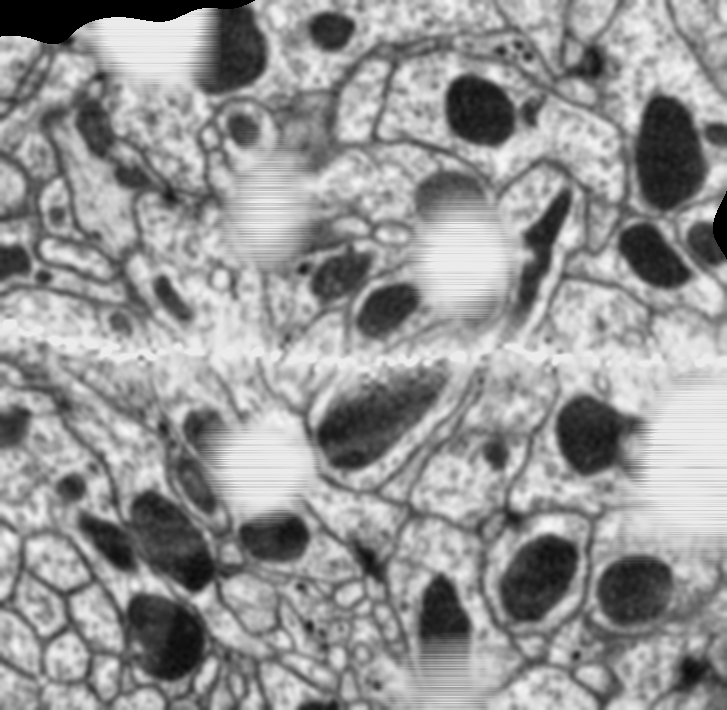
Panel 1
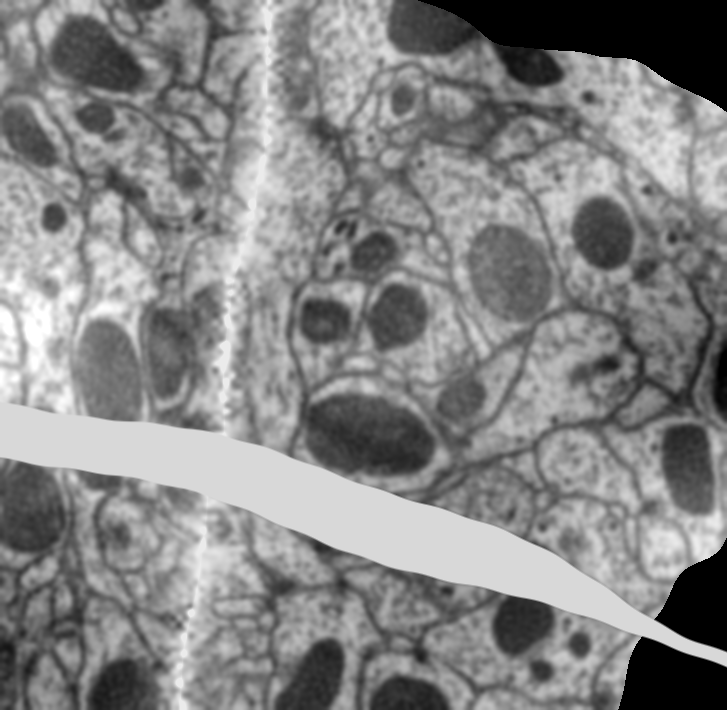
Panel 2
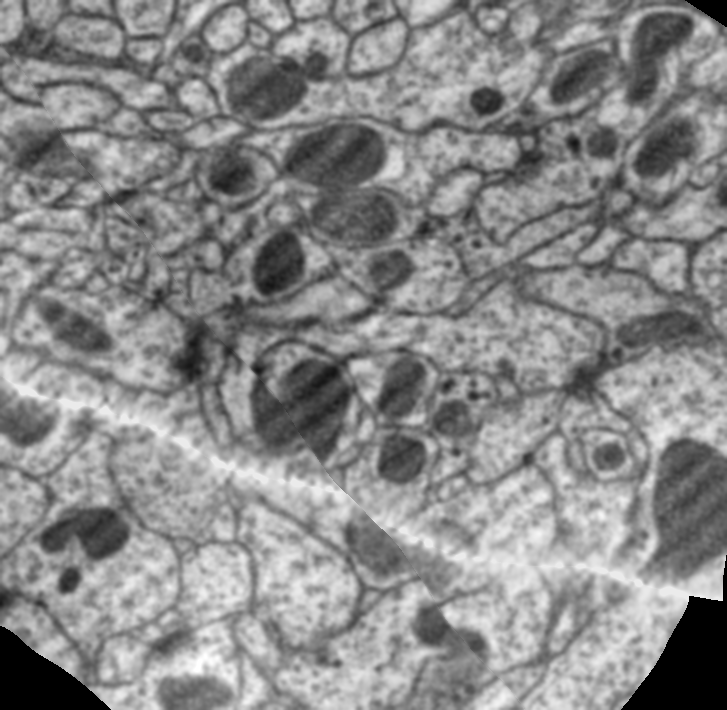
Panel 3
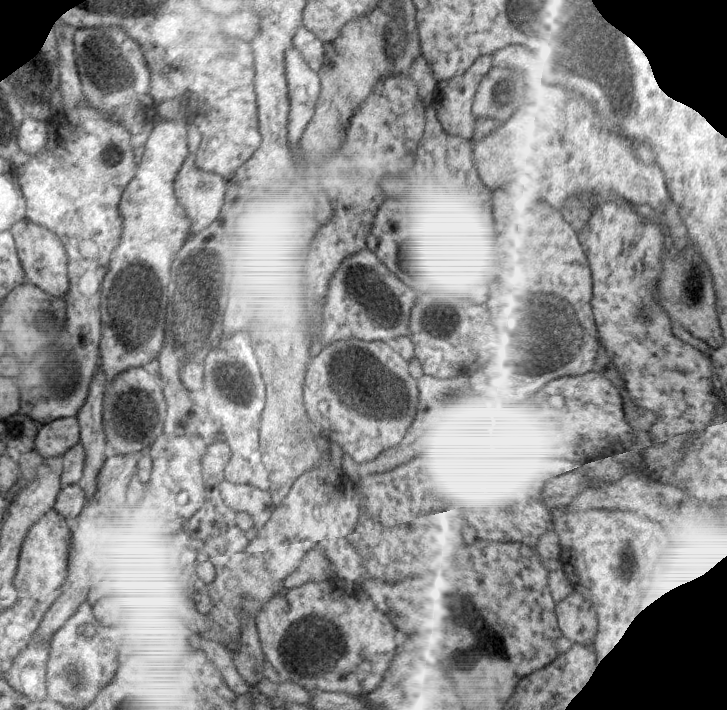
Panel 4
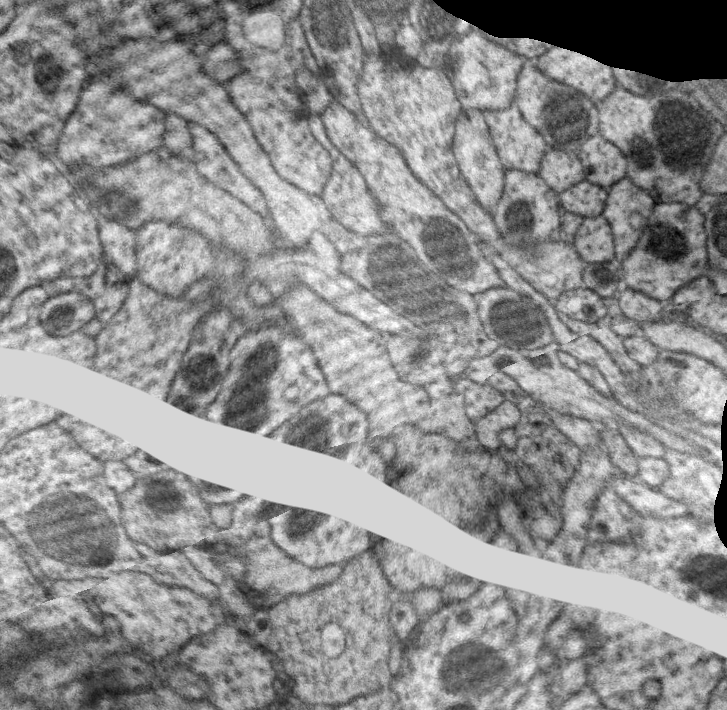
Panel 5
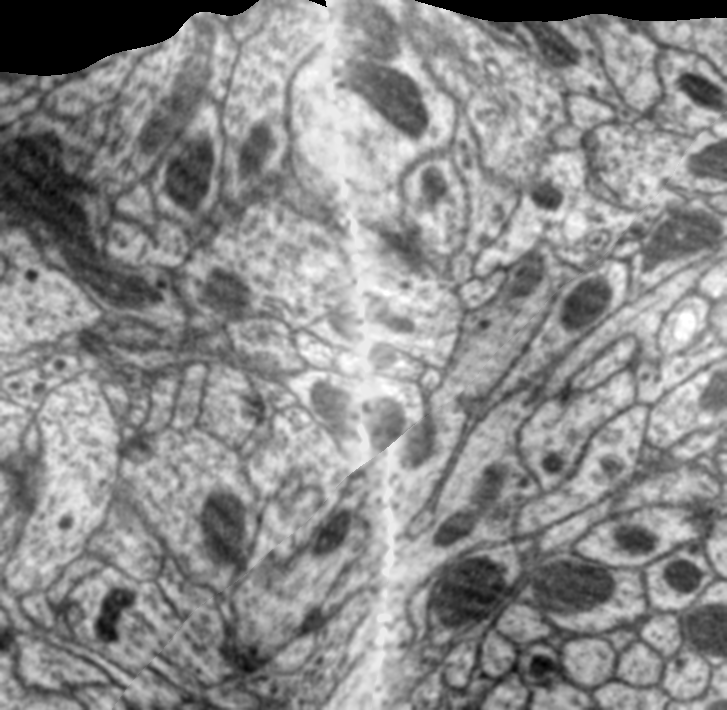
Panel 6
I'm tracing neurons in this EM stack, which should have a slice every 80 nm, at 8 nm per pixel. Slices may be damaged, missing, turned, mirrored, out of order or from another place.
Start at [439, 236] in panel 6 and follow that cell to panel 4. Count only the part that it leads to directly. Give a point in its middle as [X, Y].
[497, 91]

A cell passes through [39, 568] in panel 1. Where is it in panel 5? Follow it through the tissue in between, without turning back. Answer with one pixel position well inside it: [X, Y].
[474, 149]

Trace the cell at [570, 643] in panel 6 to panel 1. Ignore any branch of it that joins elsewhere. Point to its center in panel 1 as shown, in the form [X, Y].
[142, 708]

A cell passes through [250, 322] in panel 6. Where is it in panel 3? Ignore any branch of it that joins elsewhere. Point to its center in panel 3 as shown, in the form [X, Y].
[389, 478]

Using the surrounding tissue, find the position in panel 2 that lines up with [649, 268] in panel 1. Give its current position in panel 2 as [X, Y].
[676, 472]

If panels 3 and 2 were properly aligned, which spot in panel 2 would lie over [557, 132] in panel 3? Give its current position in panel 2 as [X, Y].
[85, 156]

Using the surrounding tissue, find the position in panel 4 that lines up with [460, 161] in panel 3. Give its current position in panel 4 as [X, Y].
[168, 185]

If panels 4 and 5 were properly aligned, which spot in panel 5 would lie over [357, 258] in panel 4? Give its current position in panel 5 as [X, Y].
[251, 345]

